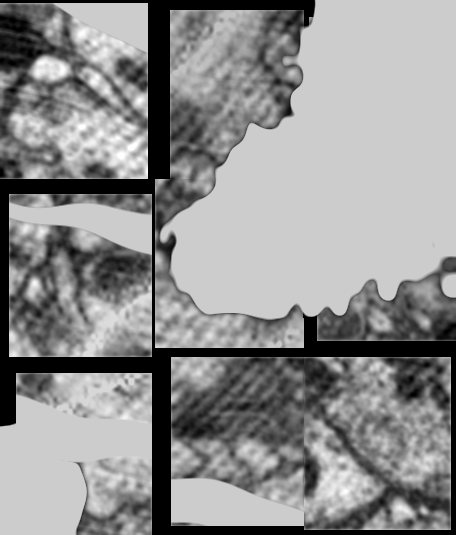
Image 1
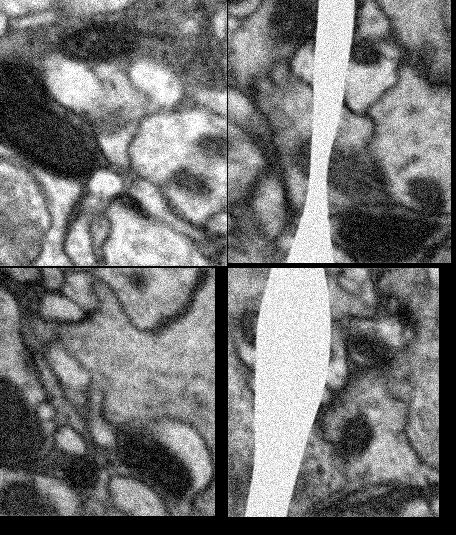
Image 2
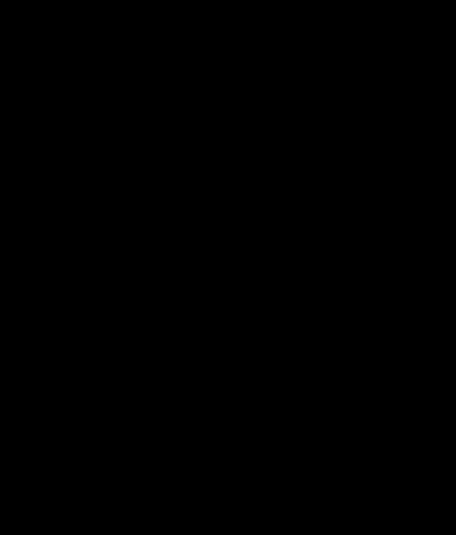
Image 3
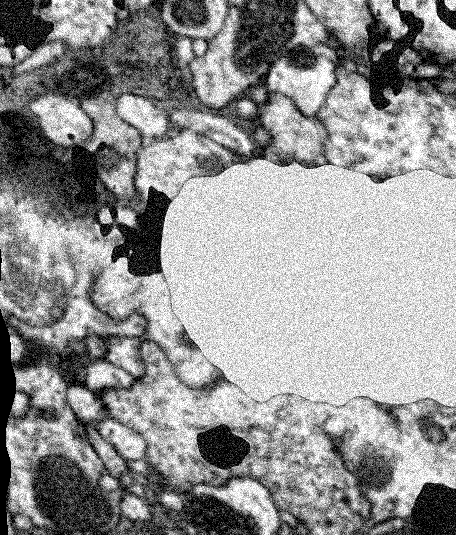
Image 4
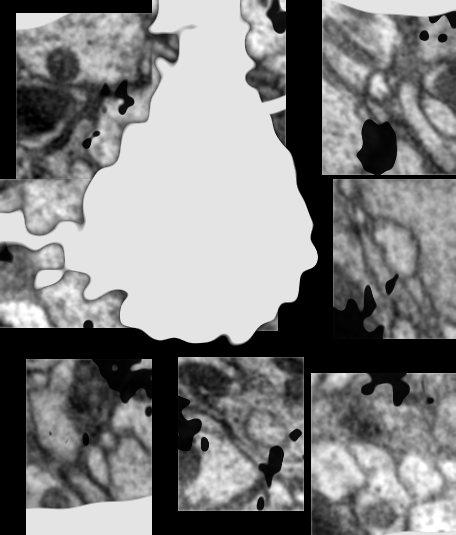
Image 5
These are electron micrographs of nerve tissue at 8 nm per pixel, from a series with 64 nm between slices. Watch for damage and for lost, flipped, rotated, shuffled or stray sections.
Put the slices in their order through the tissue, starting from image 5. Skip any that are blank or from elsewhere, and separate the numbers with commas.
5, 1, 4, 2

